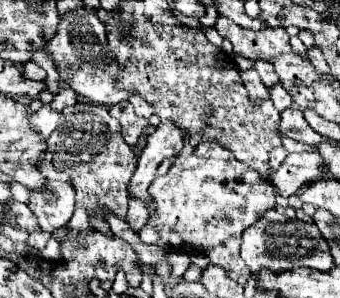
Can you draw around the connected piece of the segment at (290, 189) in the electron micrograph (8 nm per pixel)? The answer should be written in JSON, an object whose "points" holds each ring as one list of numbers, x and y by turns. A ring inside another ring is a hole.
{"points":[[318,151,290,153,286,161,280,165,280,169,272,173,270,183,278,189,282,197,290,197,298,193,302,185,314,183,314,179,318,179,322,163,324,159,318,155]]}

